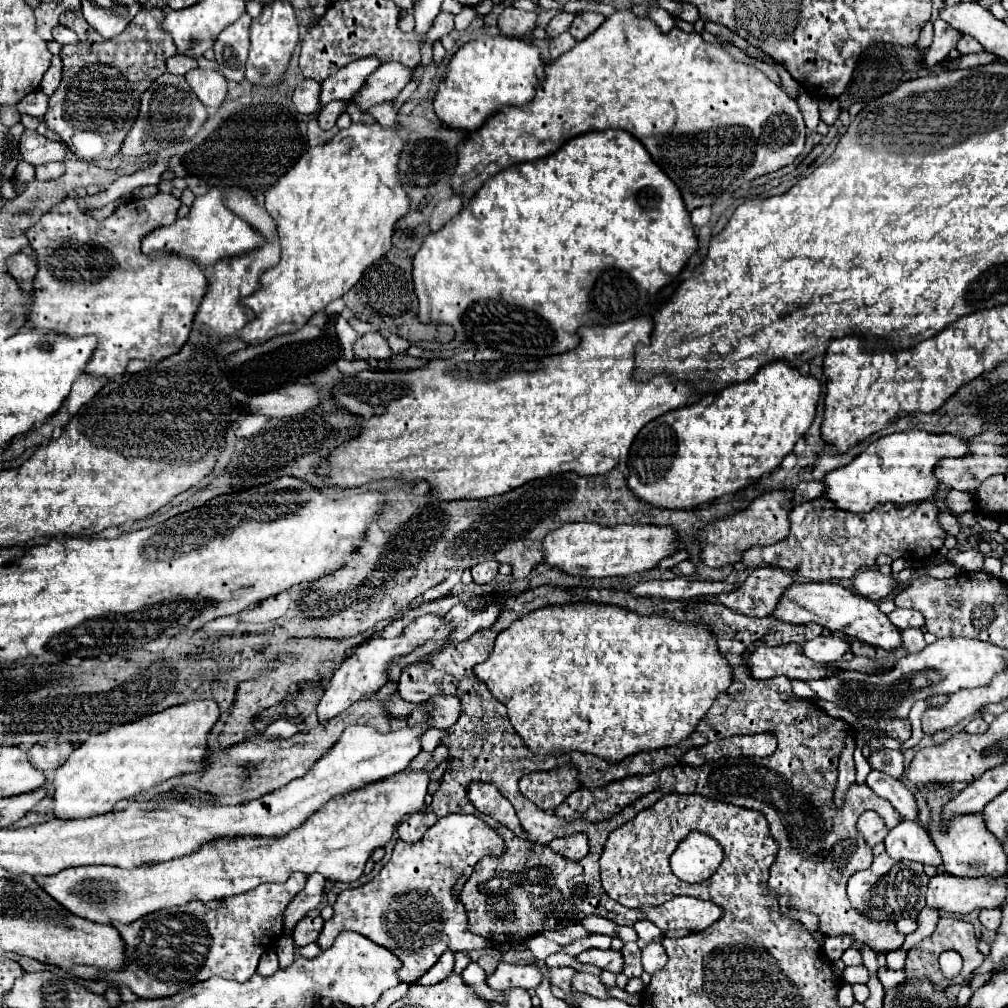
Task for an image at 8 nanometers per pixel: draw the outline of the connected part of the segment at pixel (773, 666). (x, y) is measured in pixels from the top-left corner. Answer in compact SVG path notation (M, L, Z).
M762 644L748 656L748 660L750 660L750 674L758 680L786 676L790 680L810 682L810 680L830 678L840 672L834 664L818 664L802 656L800 644L788 644L778 648Z

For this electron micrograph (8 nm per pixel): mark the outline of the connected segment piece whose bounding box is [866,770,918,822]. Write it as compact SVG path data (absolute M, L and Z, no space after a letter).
M872 770L866 778L866 784L882 798L886 798L902 816L902 820L910 820L910 822L918 822L918 808L916 808L916 800L914 794L896 778L886 776L884 772Z

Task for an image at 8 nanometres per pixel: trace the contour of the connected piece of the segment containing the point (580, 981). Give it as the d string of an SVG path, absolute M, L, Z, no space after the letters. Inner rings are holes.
M576 972L572 978L572 990L576 992L586 992L592 994L596 998L608 998L606 986L600 982L598 976L594 974L586 974L586 972Z

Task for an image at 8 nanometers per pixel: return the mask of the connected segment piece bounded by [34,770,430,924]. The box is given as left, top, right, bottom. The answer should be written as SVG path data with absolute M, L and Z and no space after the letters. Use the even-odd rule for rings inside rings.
M424 770L402 772L400 776L394 776L390 780L370 784L370 788L362 788L362 792L350 792L350 796L338 796L338 800L330 800L330 804L324 804L318 812L314 812L314 816L310 816L302 826L290 830L286 836L266 836L266 840L246 838L246 840L234 840L234 844L214 844L210 848L200 848L190 856L174 858L170 862L152 866L140 866L134 870L122 870L118 866L78 866L78 868L66 868L54 876L34 876L34 880L66 910L98 924L112 924L112 922L130 924L150 912L172 908L178 904L188 904L190 900L210 902L230 898L234 894L244 894L264 882L286 882L294 872L304 874L320 872L324 878L330 880L354 882L362 876L364 864L372 856L374 848L386 846L390 842L396 822L400 822L412 812L422 810L428 782L430 774Z

